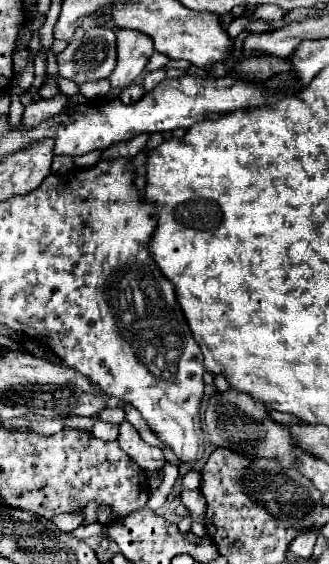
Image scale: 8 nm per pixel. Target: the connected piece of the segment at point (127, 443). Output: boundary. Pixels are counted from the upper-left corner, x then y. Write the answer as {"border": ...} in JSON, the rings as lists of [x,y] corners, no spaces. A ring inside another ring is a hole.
{"border":[[[123,422],[119,426],[119,436],[117,436],[117,442],[121,446],[121,450],[137,464],[141,466],[141,470],[145,470],[147,474],[157,474],[161,472],[161,468],[165,466],[165,456],[161,452],[161,448],[153,448],[149,444],[145,444],[137,430],[129,424],[129,422]]]}

